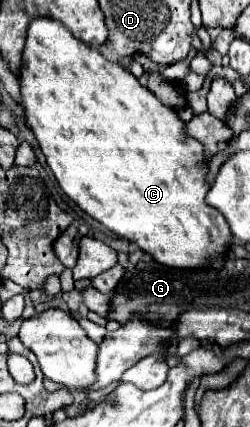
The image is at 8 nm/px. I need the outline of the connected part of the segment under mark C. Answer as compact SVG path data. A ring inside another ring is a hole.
M38 16L32 18L26 32L18 84L26 126L38 140L50 170L70 200L114 234L136 242L160 264L172 268L222 266L232 234L224 216L204 202L210 188L204 182L208 174L204 148L184 136L184 122L180 122L178 114L142 86L132 72L118 62L106 60L92 46L84 46L60 20Z

